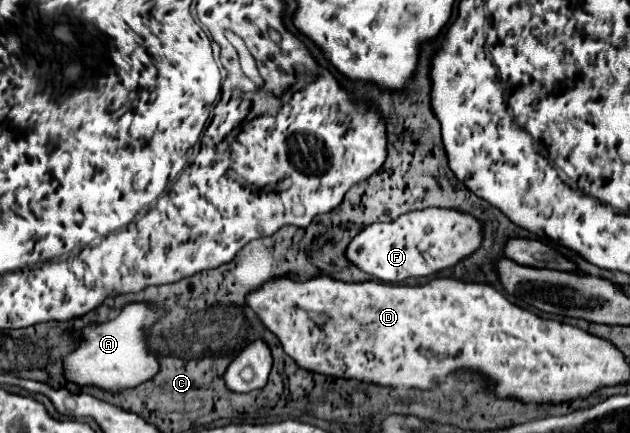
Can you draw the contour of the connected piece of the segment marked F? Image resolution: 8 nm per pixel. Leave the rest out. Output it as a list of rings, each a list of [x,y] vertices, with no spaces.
[[[428,207],[410,211],[390,223],[374,223],[360,231],[348,245],[346,257],[364,273],[386,281],[400,283],[408,277],[428,277],[452,269],[458,261],[472,255],[484,239],[484,223],[470,213],[456,209]]]

